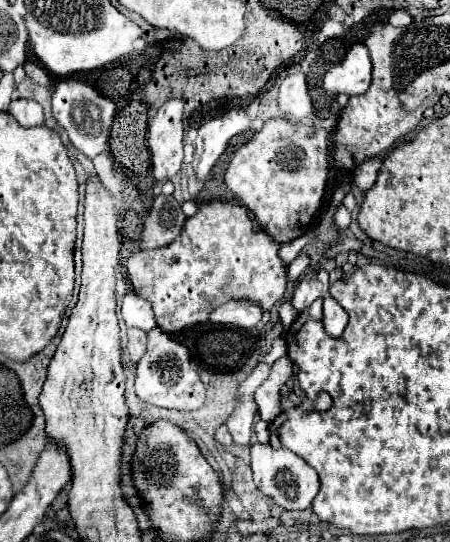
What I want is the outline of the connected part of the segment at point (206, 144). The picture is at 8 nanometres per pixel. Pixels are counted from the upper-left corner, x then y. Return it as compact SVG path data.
M231 109L223 117L211 119L199 127L201 133L197 135L197 141L195 141L197 153L193 161L193 167L199 179L203 179L211 171L219 155L225 151L229 139L249 129L249 125L251 125L251 119L247 117L245 109Z

